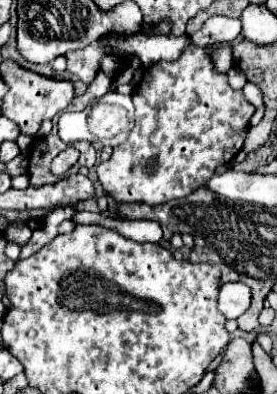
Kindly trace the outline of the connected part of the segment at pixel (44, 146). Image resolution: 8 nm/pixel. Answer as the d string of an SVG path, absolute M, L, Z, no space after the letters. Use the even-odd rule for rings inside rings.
M58 115L54 117L53 129L46 138L36 140L30 152L30 186L42 186L48 182L56 182L56 176L50 172L50 164L52 160L68 148L68 144L64 144L58 136Z

